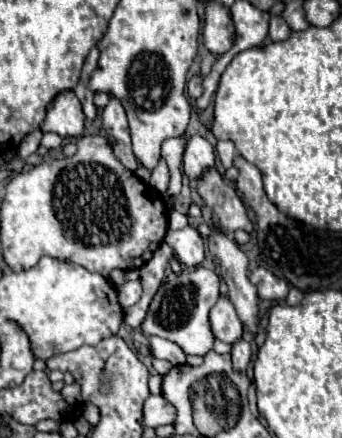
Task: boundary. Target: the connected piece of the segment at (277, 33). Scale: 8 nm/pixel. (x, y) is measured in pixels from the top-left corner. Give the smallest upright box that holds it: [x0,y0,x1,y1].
[268,17,286,41]

